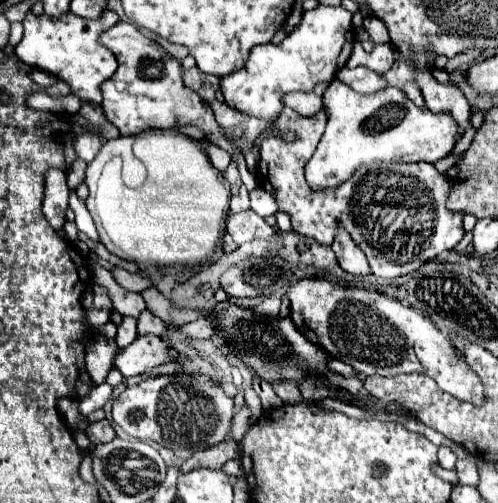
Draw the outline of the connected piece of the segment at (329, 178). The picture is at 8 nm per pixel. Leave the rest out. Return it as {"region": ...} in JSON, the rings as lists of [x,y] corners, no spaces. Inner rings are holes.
{"region":[[[332,80],[328,90],[324,92],[324,110],[328,112],[328,124],[318,148],[314,150],[306,166],[306,180],[312,188],[336,188],[344,180],[348,180],[348,176],[352,176],[358,166],[370,164],[370,162],[386,162],[386,164],[394,160],[436,162],[452,154],[456,142],[460,140],[460,130],[456,120],[452,120],[452,116],[434,114],[426,106],[416,106],[398,88],[386,88],[372,94],[360,94],[360,92],[354,92],[350,86],[342,84],[340,80]]]}

